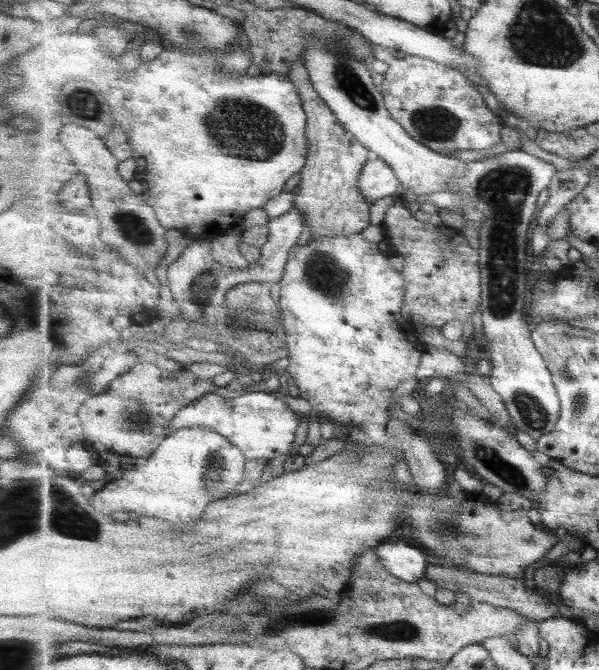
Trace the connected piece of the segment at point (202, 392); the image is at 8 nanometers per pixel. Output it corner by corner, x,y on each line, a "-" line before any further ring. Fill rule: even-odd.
139,361
127,374
116,378
105,394
88,398
79,407
78,415
87,434
83,446
89,448
95,460
113,452
146,461
168,437
169,426
182,408
219,389
211,379
199,380
184,368
170,371
154,362

